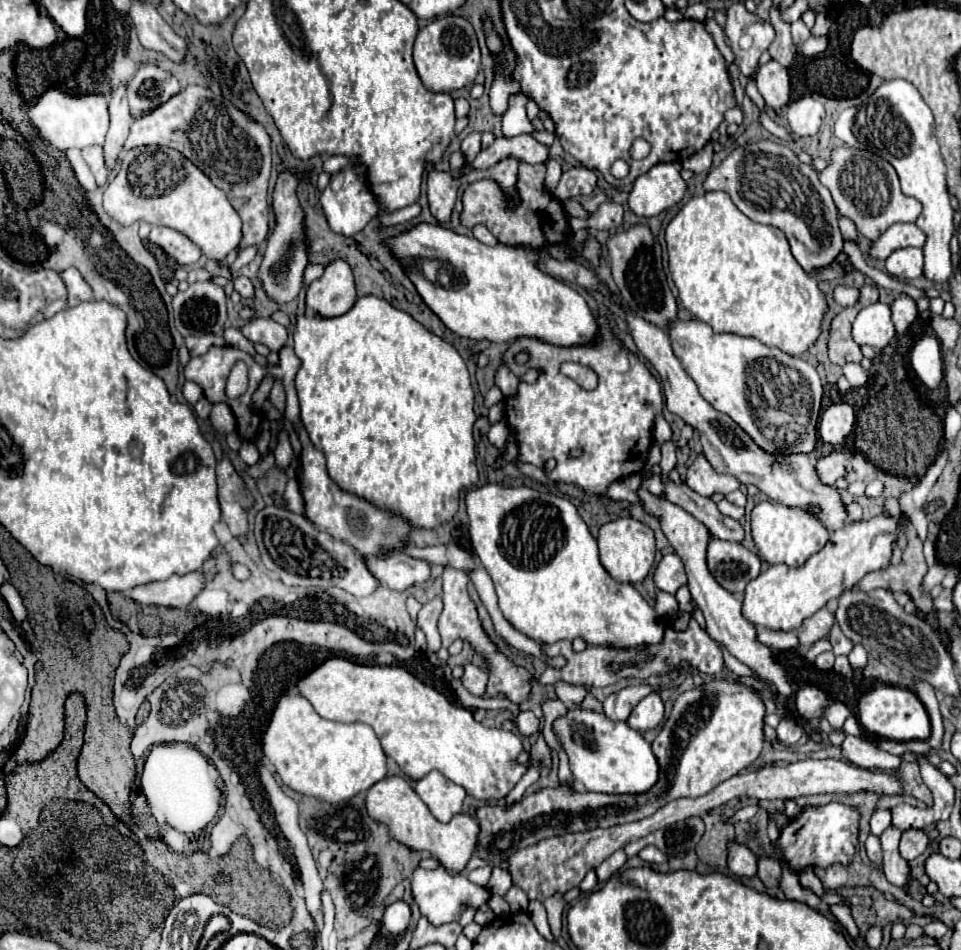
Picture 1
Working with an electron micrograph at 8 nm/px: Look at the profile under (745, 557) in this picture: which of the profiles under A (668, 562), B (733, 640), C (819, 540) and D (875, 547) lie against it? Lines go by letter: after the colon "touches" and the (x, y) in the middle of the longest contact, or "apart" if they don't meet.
A: apart
B: touches (712, 574)
C: touches (758, 554)
D: touches (750, 581)

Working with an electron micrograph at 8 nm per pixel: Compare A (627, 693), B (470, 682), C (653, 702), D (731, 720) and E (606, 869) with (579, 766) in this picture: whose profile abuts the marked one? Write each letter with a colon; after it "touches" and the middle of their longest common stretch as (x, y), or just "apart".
A: touches (611, 719)
B: apart
C: touches (632, 728)
D: touches (631, 793)
E: apart

